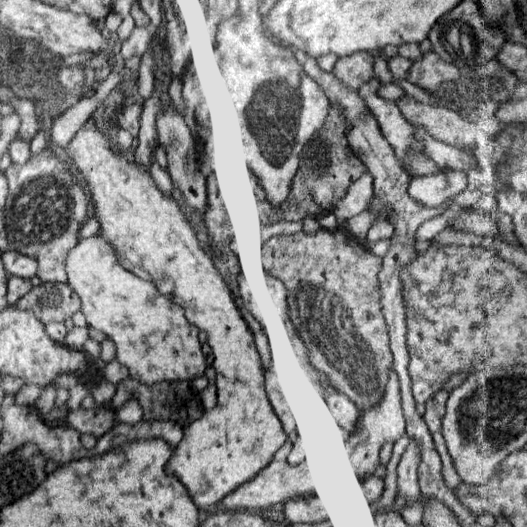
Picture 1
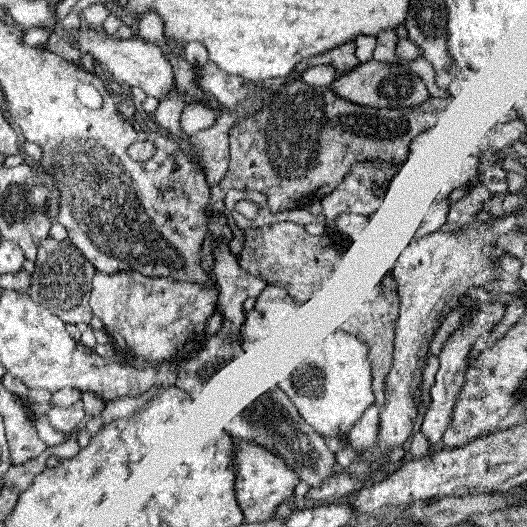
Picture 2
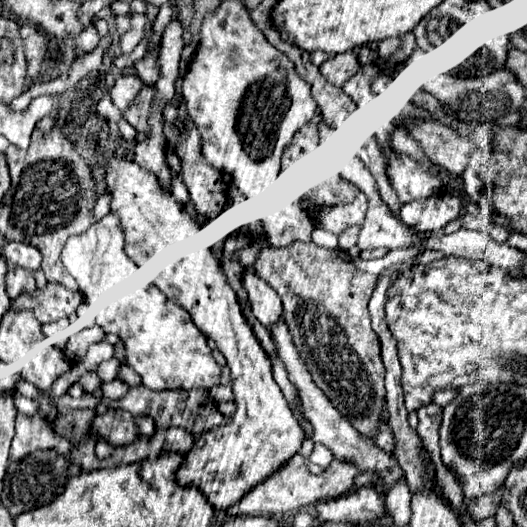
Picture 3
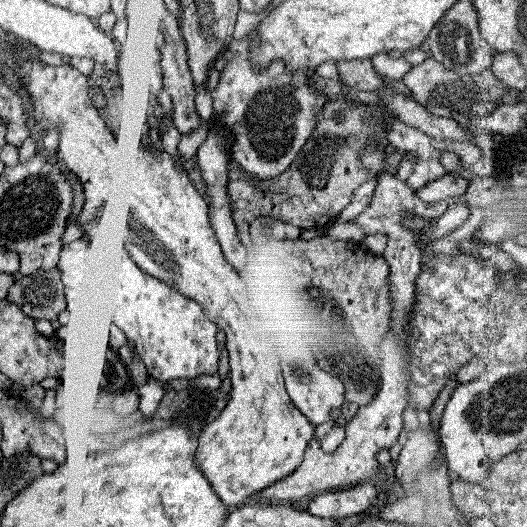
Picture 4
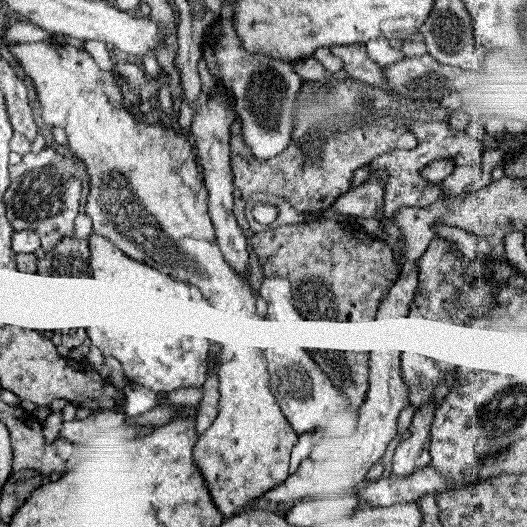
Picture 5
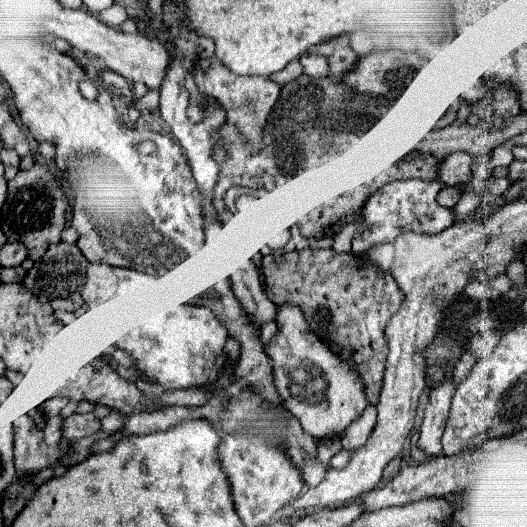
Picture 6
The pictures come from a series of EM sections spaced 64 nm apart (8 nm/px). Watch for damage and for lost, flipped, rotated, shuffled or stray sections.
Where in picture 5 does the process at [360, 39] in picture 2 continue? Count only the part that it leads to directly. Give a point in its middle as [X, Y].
[381, 51]

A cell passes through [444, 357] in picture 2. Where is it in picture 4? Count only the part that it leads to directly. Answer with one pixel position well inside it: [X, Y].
[422, 446]

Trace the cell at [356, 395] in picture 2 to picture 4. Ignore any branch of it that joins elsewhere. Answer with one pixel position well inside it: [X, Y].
[315, 392]

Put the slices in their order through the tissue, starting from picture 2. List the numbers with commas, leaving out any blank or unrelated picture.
2, 6, 5, 4, 1, 3

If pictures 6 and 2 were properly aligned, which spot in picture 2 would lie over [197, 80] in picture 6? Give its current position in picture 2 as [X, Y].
[194, 80]

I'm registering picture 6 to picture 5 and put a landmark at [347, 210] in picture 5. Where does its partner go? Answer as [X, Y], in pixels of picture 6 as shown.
[352, 238]

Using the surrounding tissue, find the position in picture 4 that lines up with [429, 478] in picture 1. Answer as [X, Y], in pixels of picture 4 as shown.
[429, 482]

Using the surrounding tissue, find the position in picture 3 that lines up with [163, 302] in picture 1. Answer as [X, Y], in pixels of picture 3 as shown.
[173, 310]

